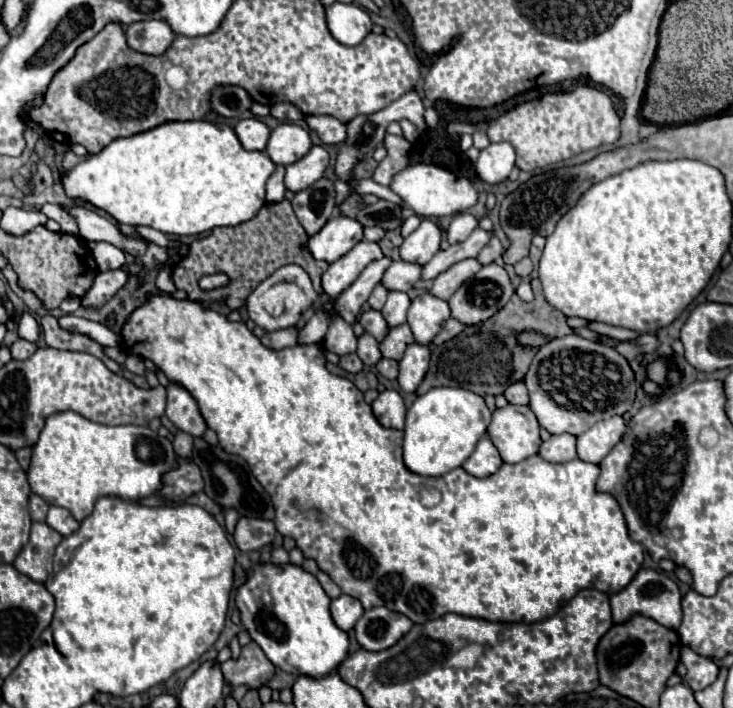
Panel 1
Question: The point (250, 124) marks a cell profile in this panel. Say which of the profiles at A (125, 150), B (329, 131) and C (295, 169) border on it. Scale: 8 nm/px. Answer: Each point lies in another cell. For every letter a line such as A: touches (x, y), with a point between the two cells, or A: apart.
A: touches (242, 144)
B: apart
C: apart

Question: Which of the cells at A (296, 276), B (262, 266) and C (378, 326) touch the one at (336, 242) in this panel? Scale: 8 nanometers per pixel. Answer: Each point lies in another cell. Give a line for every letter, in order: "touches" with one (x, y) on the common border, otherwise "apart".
A: apart
B: touches (312, 254)
C: apart

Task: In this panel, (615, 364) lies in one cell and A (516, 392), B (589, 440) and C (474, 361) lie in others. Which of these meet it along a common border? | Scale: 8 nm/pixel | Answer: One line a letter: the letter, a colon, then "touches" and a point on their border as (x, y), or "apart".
A: touches (527, 392)
B: touches (590, 427)
C: touches (530, 363)

